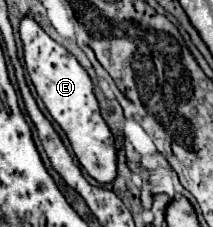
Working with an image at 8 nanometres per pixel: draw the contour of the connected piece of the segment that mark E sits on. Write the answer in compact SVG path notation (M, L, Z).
M22 18L20 22L20 38L24 46L24 62L30 74L30 80L48 108L50 116L60 124L64 134L70 140L70 146L82 164L82 168L100 184L108 184L116 176L116 148L112 132L100 116L98 100L92 92L92 82L86 70L78 64L78 60L54 42L32 18Z

